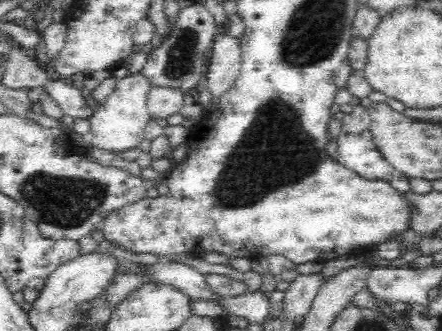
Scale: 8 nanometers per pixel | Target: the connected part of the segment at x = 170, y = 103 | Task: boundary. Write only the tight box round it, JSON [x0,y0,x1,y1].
[146,87,185,119]

